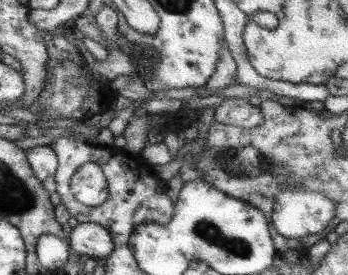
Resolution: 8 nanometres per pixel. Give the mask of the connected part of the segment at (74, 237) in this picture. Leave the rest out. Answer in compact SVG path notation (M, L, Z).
M91 222L78 223L72 227L68 243L78 256L88 255L93 259L106 258L113 250L109 232L104 227Z

